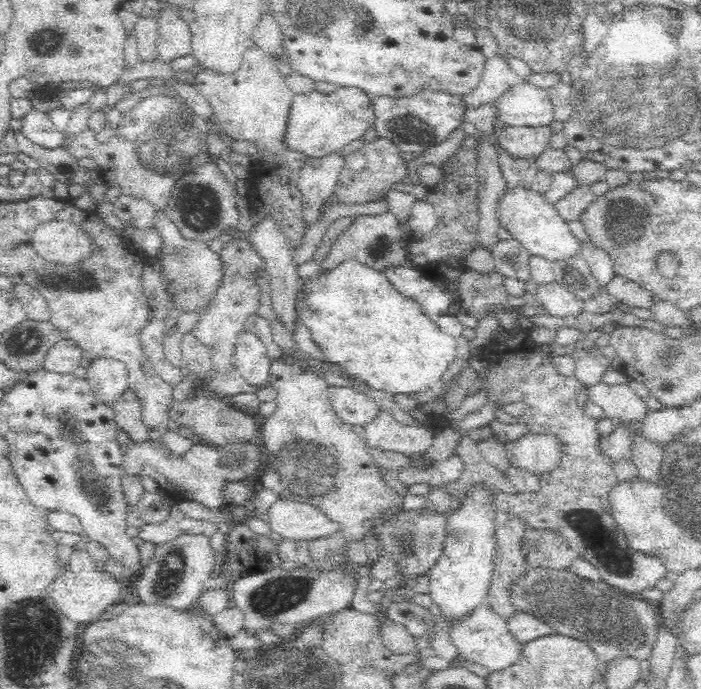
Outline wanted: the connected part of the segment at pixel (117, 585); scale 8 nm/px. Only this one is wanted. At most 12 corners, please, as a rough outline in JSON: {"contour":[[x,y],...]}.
{"contour":[[101,569],[59,573],[47,589],[62,614],[93,623],[124,584]]}

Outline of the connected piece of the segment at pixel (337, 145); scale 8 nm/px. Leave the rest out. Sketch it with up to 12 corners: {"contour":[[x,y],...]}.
{"contour":[[361,88],[295,94],[288,146],[341,151],[376,124]]}

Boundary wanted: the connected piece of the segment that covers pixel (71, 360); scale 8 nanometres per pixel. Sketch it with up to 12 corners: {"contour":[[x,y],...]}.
{"contour":[[63,338],[48,349],[44,369],[71,373],[83,352]]}

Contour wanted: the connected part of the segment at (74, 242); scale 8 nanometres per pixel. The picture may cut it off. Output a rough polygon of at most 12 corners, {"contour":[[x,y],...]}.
{"contour":[[61,220],[40,223],[32,243],[40,256],[76,265],[90,239]]}

